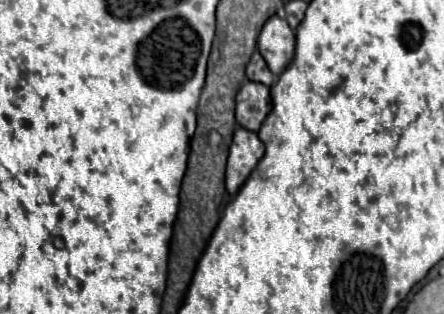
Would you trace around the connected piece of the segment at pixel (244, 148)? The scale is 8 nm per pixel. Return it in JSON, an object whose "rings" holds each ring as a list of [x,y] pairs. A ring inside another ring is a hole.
{"rings":[[[242,127],[236,129],[234,141],[229,147],[226,164],[226,191],[236,195],[246,177],[252,173],[254,165],[262,159],[264,145],[256,133],[246,131]]]}

